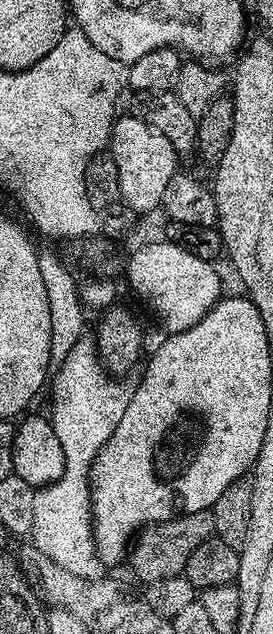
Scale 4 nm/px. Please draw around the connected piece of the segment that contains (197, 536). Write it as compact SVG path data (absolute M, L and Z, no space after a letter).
M212 511L187 512L183 516L174 516L172 520L160 520L157 524L146 524L137 533L127 556L127 564L133 567L133 572L142 580L142 585L158 582L163 578L182 575L187 566L187 560L199 546L214 539Z

